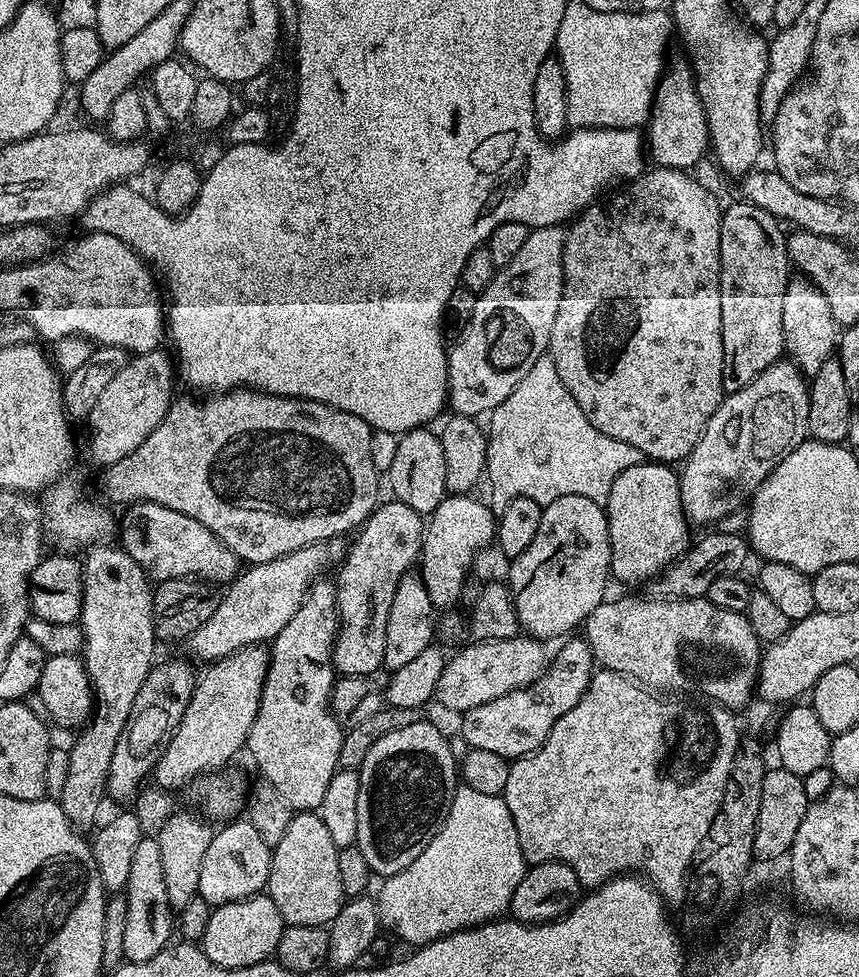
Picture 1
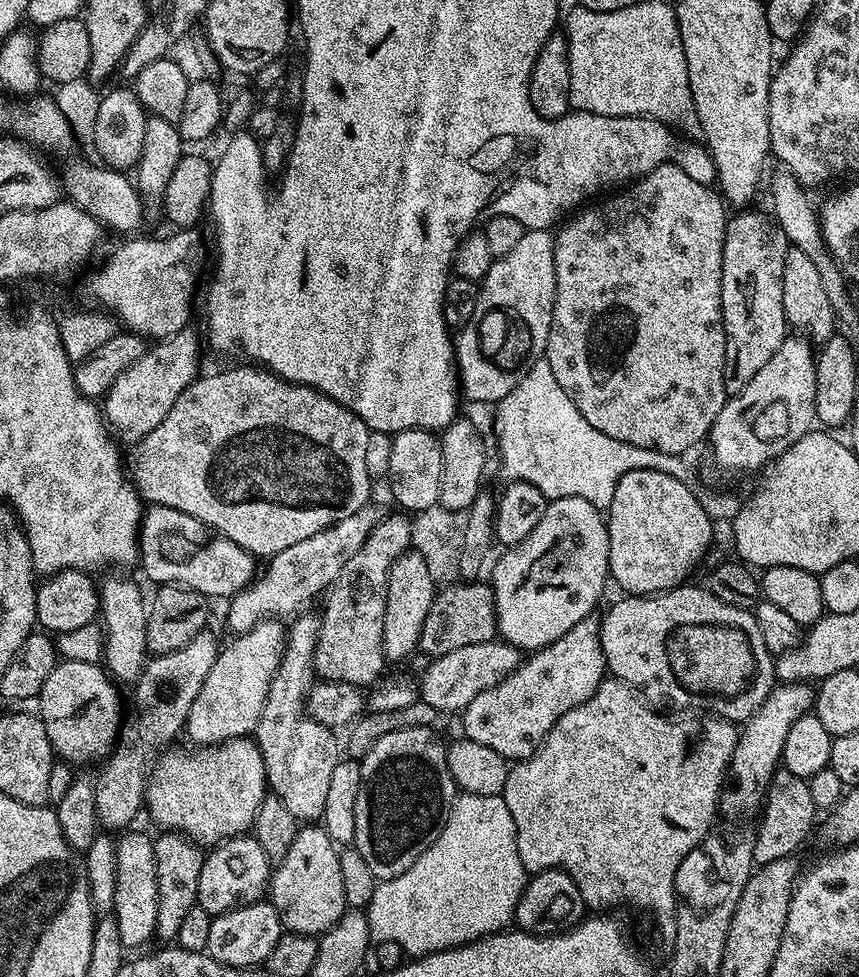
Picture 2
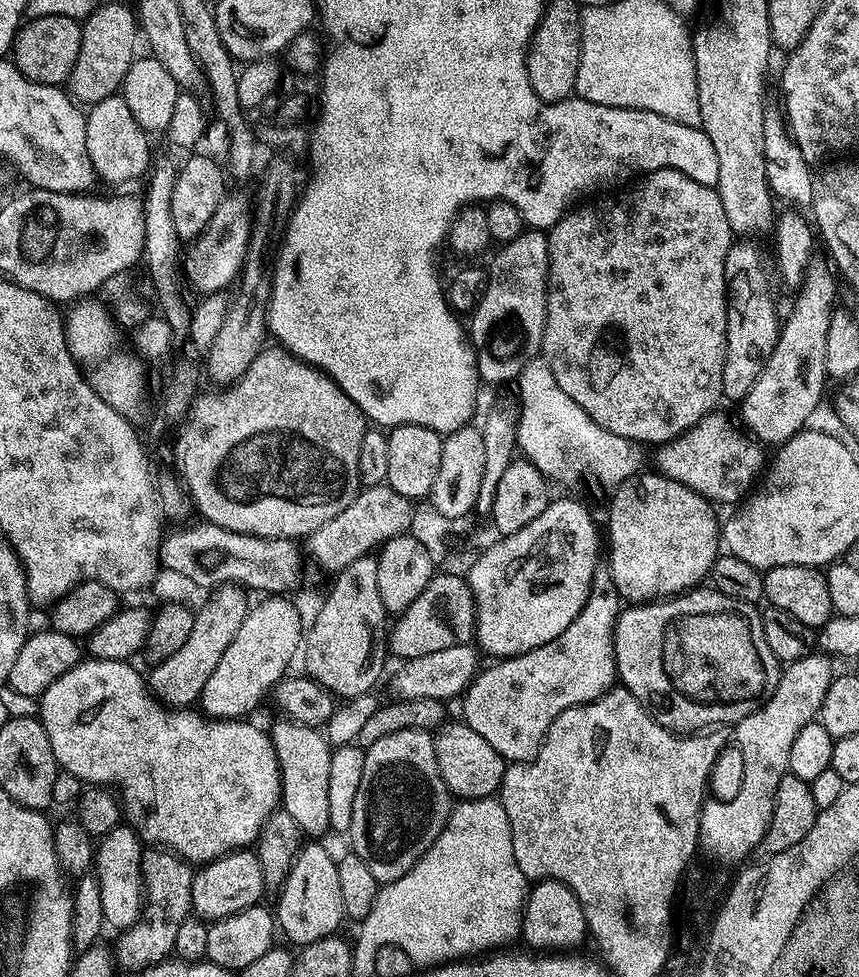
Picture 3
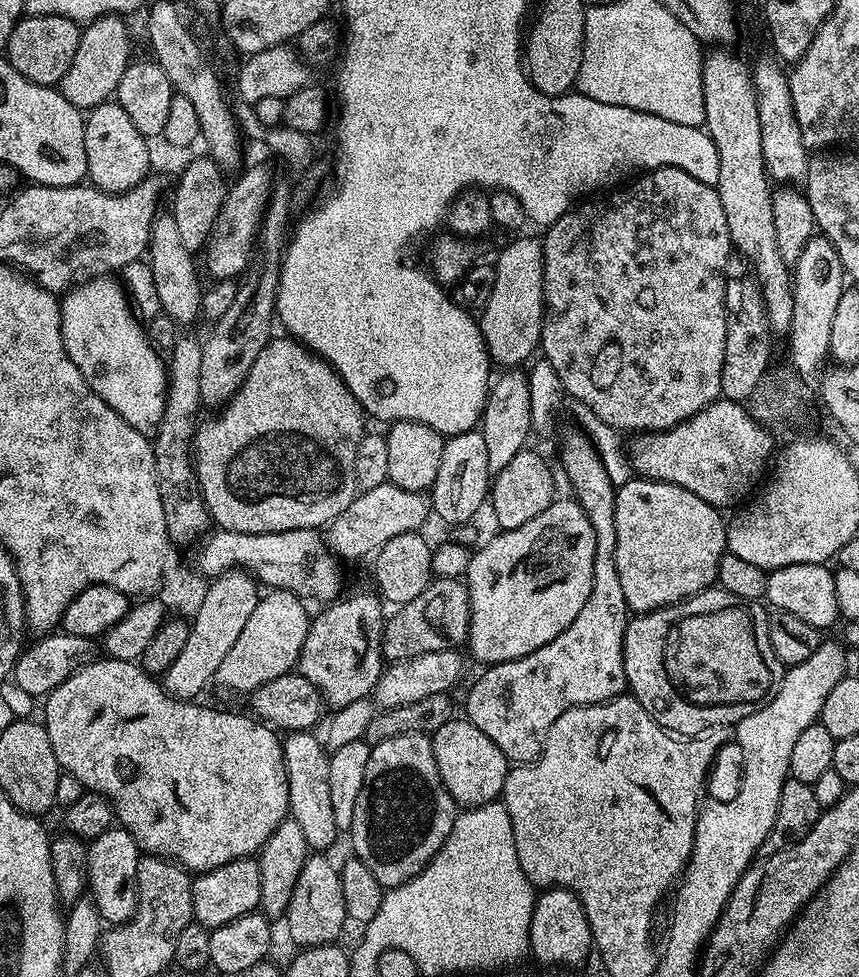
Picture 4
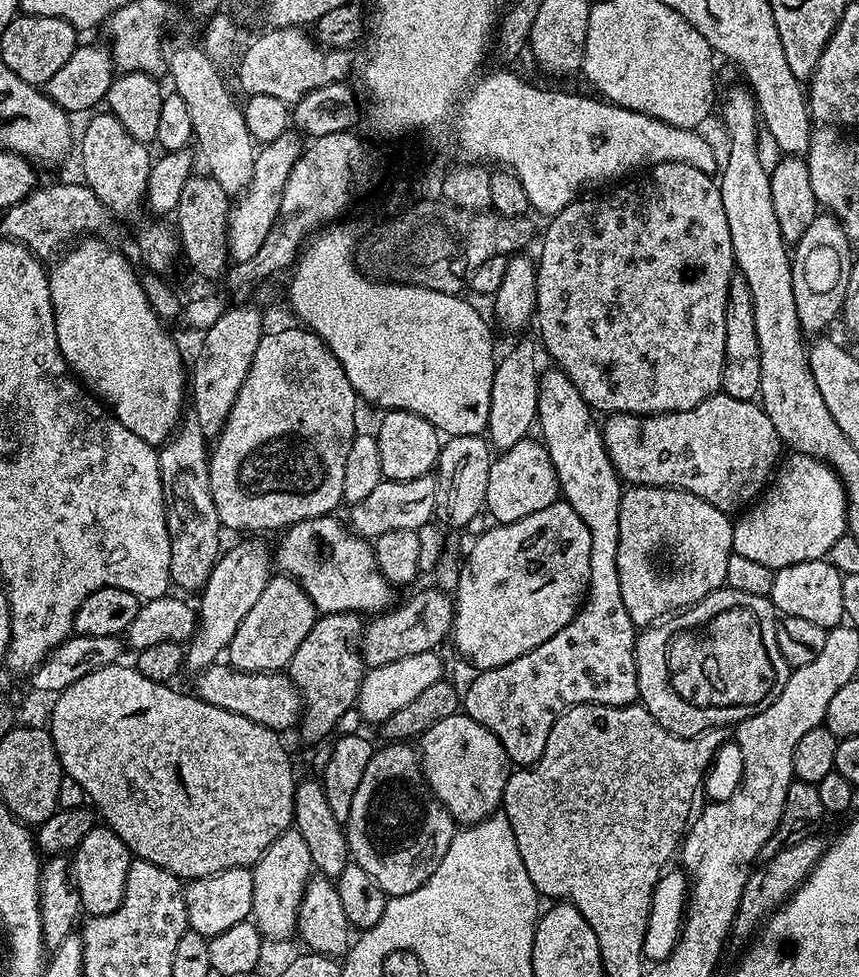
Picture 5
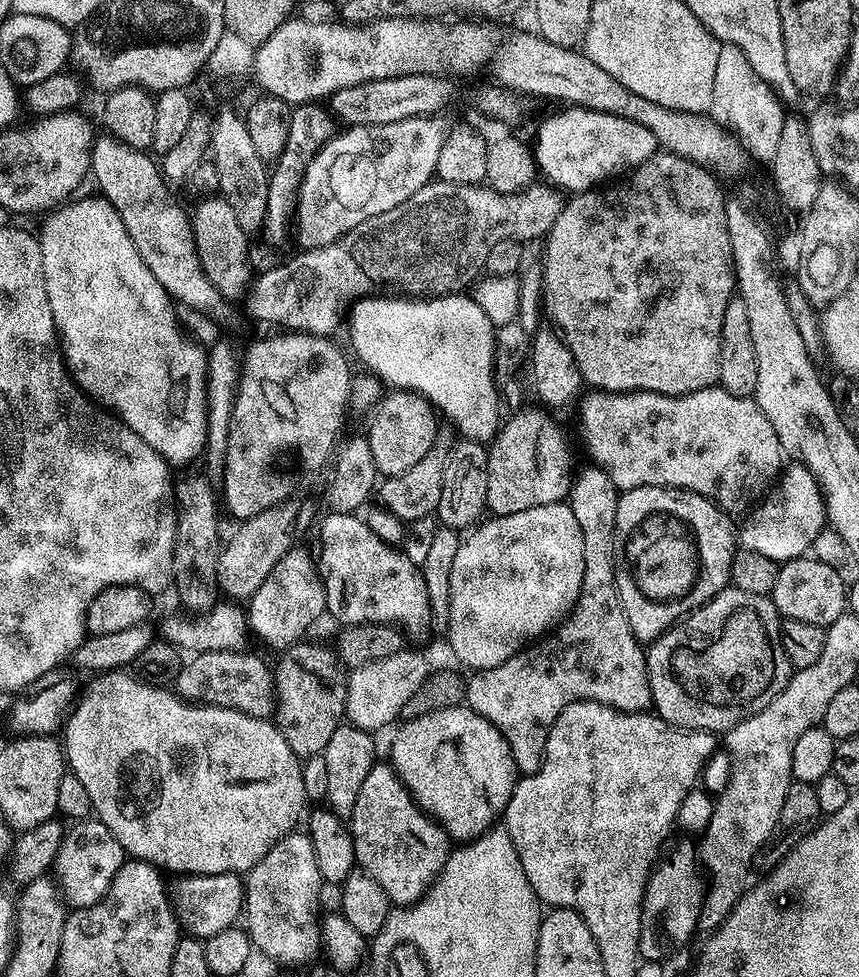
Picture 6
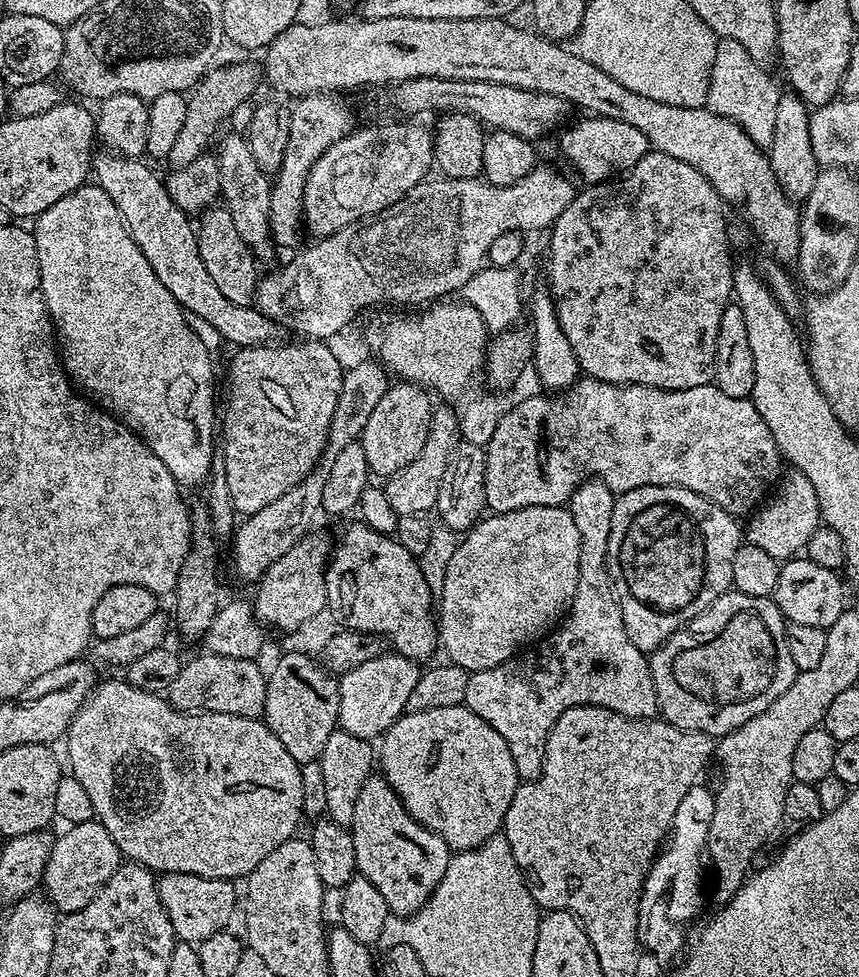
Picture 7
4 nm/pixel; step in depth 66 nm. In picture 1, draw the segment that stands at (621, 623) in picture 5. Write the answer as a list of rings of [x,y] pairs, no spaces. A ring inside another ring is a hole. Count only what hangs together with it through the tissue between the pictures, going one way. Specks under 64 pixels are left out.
[[[568,638],[561,644],[564,645],[556,656],[554,652],[544,673],[533,684],[510,690],[510,694],[502,694],[502,698],[482,702],[482,706],[474,706],[463,713],[460,732],[468,748],[490,750],[490,754],[498,754],[511,762],[542,747],[554,722],[582,698],[594,671],[592,652],[583,639]]]

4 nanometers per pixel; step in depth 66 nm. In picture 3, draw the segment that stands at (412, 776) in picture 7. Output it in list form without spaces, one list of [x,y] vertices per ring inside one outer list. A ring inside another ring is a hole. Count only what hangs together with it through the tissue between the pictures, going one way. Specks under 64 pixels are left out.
[[[450,724],[441,727],[435,737],[438,770],[442,770],[446,786],[456,798],[486,800],[495,797],[504,777],[504,757],[498,754],[498,750],[494,750],[494,746],[490,746],[490,742],[486,742],[486,738],[481,738],[475,730],[470,730],[468,724]]]

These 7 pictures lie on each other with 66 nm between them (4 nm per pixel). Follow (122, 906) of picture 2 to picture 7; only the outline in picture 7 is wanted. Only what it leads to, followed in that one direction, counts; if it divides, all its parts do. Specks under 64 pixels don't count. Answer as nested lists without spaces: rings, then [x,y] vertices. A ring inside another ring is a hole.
[[[95,819],[87,820],[85,824],[73,824],[63,830],[65,832],[56,836],[50,850],[50,862],[46,862],[42,888],[57,913],[67,914],[82,910],[86,902],[95,898],[96,892],[107,882],[110,874],[120,867],[122,857],[120,848],[114,838],[110,838],[106,826]]]

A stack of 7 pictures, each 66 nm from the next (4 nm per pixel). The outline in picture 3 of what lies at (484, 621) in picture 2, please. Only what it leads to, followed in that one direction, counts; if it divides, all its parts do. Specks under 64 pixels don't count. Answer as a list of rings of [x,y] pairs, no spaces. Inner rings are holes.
[[[444,572],[433,575],[426,590],[409,606],[390,632],[390,652],[401,661],[434,654],[434,650],[450,650],[450,646],[472,644],[476,635],[478,605],[471,585],[463,575]]]

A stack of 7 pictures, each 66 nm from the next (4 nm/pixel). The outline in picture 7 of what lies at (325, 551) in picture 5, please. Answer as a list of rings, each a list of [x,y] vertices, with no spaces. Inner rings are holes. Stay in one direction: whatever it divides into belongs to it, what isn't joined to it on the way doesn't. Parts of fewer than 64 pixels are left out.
[[[363,522],[355,523],[341,534],[340,545],[335,545],[326,565],[329,577],[340,576],[336,584],[334,580],[330,600],[344,619],[343,627],[383,638],[396,647],[397,656],[431,661],[432,651],[438,648],[438,616],[419,559],[391,535],[376,532]]]

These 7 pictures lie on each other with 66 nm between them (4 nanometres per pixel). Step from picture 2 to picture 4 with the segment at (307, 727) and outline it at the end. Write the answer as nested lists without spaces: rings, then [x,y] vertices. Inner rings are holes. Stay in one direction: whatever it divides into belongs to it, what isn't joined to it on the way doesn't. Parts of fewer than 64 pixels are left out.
[[[311,731],[290,732],[283,737],[284,765],[288,779],[288,811],[290,818],[298,822],[309,849],[328,850],[336,840],[338,829],[334,822],[334,809],[330,799],[329,753],[323,743],[312,737]]]

